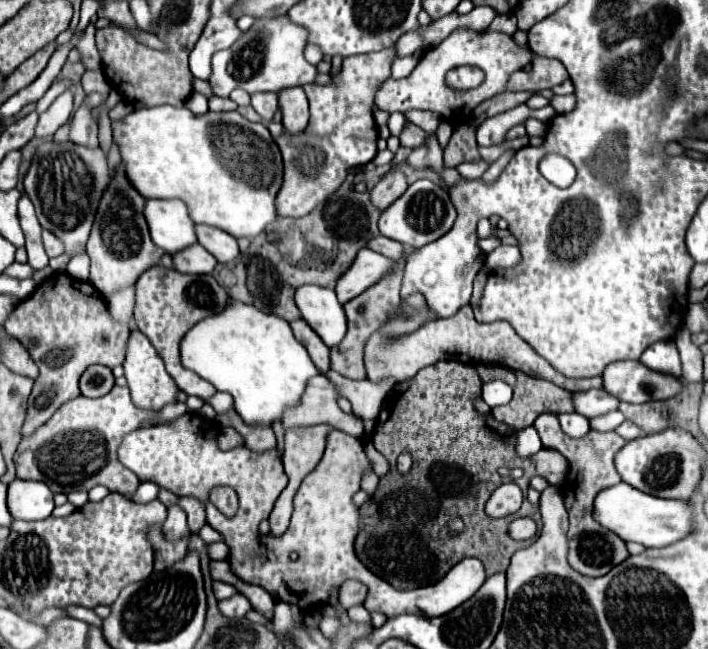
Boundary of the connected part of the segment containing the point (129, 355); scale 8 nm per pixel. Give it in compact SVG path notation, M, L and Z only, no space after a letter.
M134 330L130 340L128 340L128 352L126 352L126 362L124 362L124 372L130 388L132 402L142 408L142 410L160 410L166 404L176 402L176 382L172 382L172 376L166 372L162 358L150 344L150 340L140 332Z

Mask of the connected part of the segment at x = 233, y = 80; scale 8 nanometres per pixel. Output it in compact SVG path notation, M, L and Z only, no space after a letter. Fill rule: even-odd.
M254 18L254 24L234 42L234 46L220 50L212 58L212 76L208 78L212 92L216 96L228 96L234 88L246 92L280 92L282 88L304 86L314 82L316 68L304 58L306 48L306 28L290 22L290 18Z

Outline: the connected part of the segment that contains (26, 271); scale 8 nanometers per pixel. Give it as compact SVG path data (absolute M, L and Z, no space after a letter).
M14 262L14 264L10 264L10 266L6 268L6 272L4 272L4 274L6 274L6 276L10 276L10 278L24 280L24 278L32 278L34 268L32 268L30 264L18 264L18 262Z

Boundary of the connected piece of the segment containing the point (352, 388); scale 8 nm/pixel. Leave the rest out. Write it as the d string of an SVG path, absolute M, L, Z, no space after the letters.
M334 370L330 374L326 374L326 378L336 386L340 396L350 400L352 412L362 420L376 420L378 418L382 400L390 392L390 388L394 386L394 382L390 382L390 378L386 378L382 382L348 380Z

